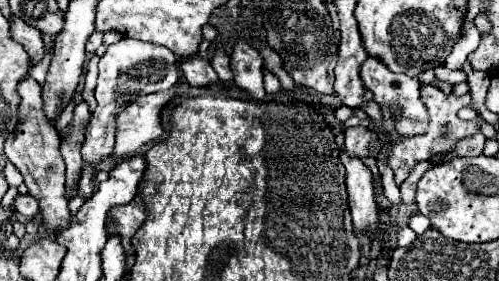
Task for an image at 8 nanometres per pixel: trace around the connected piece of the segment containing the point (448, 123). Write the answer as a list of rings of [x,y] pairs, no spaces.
[[[423,85],[423,87],[421,87],[421,99],[423,99],[423,103],[427,105],[429,115],[431,115],[429,131],[427,131],[425,135],[421,135],[421,137],[411,137],[411,139],[399,137],[399,135],[395,133],[395,129],[393,129],[391,117],[387,117],[387,113],[383,113],[383,115],[385,115],[385,129],[391,133],[391,147],[389,147],[389,159],[387,159],[387,161],[389,161],[391,169],[395,171],[395,183],[397,183],[397,185],[401,185],[401,183],[405,181],[405,177],[409,175],[409,171],[411,171],[411,169],[415,167],[415,163],[419,163],[421,159],[433,159],[435,155],[445,155],[445,153],[449,153],[449,151],[453,149],[453,145],[455,145],[459,139],[479,133],[479,121],[477,121],[477,119],[473,119],[473,121],[463,121],[463,119],[457,117],[457,111],[459,111],[461,107],[465,107],[465,105],[471,103],[471,95],[469,95],[469,93],[467,93],[467,95],[461,95],[461,97],[457,97],[457,95],[453,95],[453,93],[451,93],[451,95],[445,95],[445,93],[441,93],[439,89],[435,89],[435,87],[431,87],[431,85]]]

